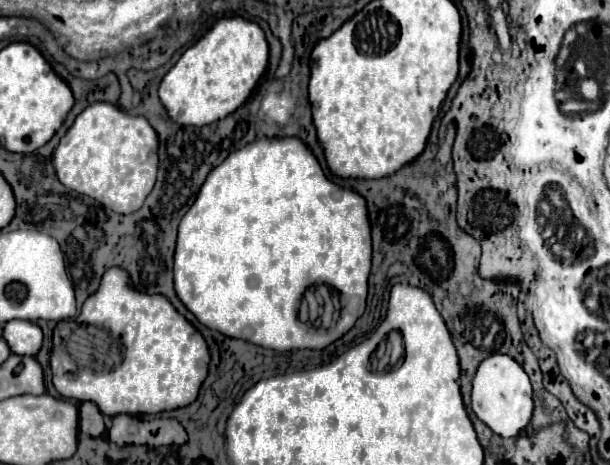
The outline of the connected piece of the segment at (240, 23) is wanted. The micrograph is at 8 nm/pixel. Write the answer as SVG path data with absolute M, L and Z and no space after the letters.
M222 17L196 45L188 47L160 83L160 99L180 125L208 125L224 119L252 96L265 75L269 46L262 27L244 17Z

